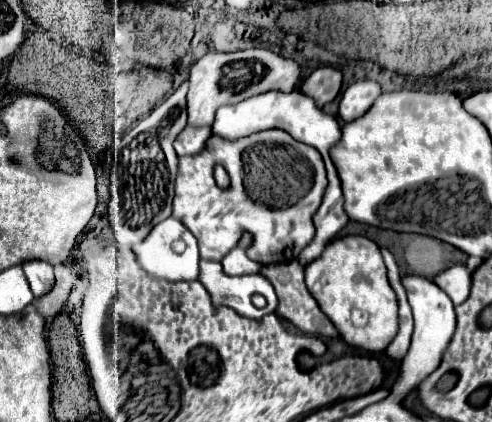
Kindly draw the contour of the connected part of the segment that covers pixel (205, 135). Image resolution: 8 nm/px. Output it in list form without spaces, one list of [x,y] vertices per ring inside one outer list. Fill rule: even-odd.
[[[185,128],[175,140],[177,156],[191,156],[205,148],[205,142],[211,136],[211,128]]]

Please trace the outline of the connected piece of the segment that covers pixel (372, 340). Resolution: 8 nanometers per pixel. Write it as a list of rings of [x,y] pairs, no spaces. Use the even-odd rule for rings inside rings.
[[[365,236],[335,238],[325,252],[313,260],[309,268],[305,268],[305,284],[349,346],[369,352],[383,352],[397,334],[397,296],[387,282],[385,264],[379,246],[373,240]],[[355,308],[369,314],[367,326],[355,328],[351,324],[349,316]]]

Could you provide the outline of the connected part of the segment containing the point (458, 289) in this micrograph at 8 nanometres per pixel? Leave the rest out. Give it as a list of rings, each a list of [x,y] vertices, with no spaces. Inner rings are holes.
[[[457,264],[457,266],[451,266],[451,268],[443,270],[441,274],[437,274],[437,276],[433,278],[433,282],[435,282],[439,288],[443,288],[443,290],[449,294],[449,298],[453,300],[453,304],[457,306],[457,304],[461,304],[461,302],[469,296],[471,272],[469,272],[465,266]]]

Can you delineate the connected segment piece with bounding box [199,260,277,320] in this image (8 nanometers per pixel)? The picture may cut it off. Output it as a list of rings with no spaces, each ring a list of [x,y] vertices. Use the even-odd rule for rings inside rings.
[[[201,260],[199,268],[201,268],[199,282],[211,294],[211,300],[213,300],[213,304],[217,308],[229,306],[235,312],[239,312],[241,316],[247,316],[247,318],[253,318],[253,320],[261,320],[265,314],[275,312],[275,308],[277,308],[277,296],[275,296],[275,290],[271,286],[271,282],[265,276],[261,276],[261,274],[227,276],[223,272],[223,266],[219,262],[211,262],[211,260]]]

